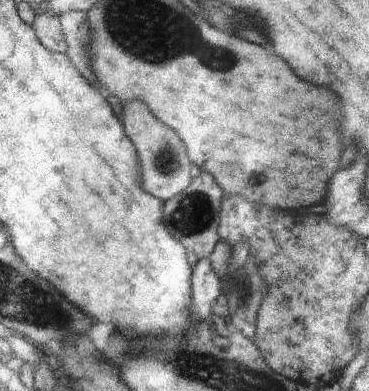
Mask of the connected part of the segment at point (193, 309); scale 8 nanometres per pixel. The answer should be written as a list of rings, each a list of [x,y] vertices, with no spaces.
[[[209,258],[198,260],[192,269],[193,297],[190,298],[188,316],[199,323],[213,316],[212,306],[223,296],[223,281],[214,272]]]

